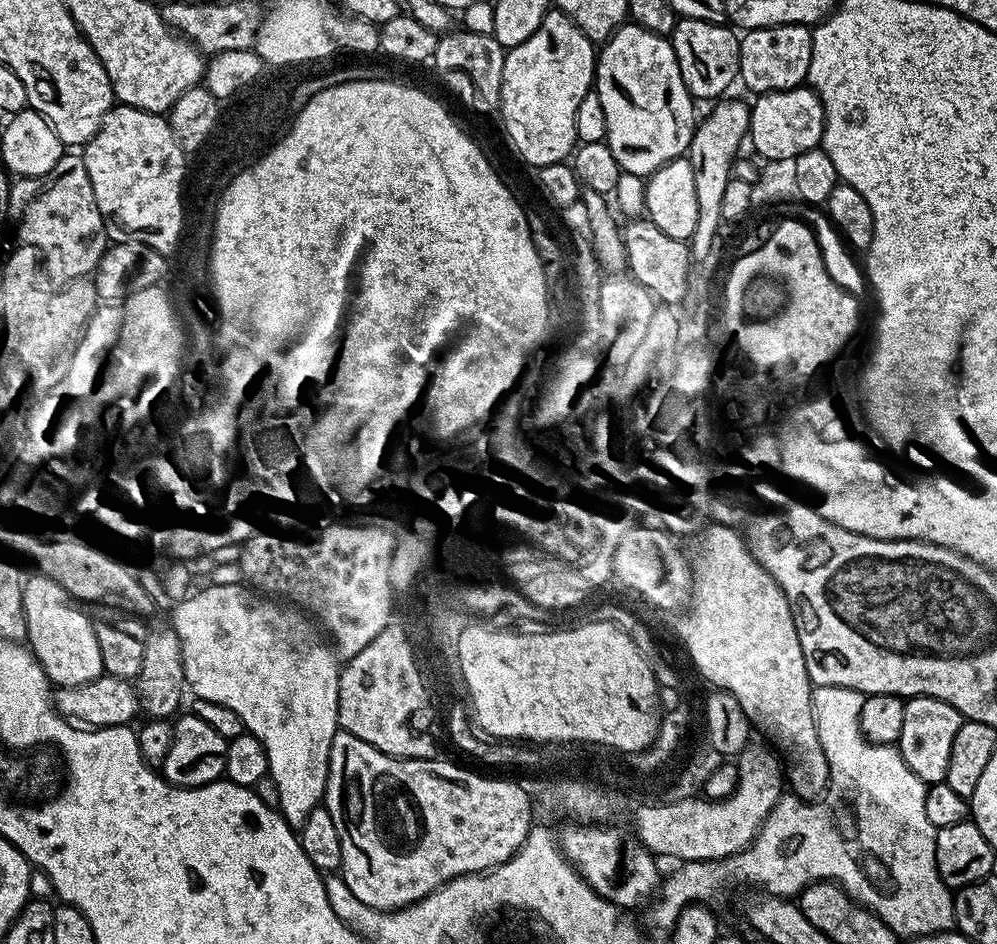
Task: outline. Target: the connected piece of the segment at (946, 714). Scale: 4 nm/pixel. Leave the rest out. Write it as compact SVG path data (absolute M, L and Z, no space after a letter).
M909 696L904 700L902 734L898 741L900 757L925 786L944 783L946 766L950 766L950 750L954 746L954 734L958 734L961 723L960 712L938 698Z

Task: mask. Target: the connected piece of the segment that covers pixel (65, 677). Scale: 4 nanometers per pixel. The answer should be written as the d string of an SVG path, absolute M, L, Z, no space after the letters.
M39 574L24 580L24 617L28 627L27 647L35 663L42 666L56 686L82 686L105 675L102 650L96 637L97 625L83 612L81 605L58 582Z

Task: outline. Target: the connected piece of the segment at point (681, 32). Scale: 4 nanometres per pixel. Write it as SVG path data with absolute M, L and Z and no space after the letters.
M680 18L670 39L682 78L697 101L723 97L727 93L724 91L732 83L737 83L740 74L740 36L727 23Z

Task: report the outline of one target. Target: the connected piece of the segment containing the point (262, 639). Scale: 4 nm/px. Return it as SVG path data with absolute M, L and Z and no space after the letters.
M212 584L201 592L193 591L177 603L180 605L170 624L180 639L184 679L191 695L234 710L244 723L245 733L261 741L268 759L267 775L276 787L278 811L292 829L298 830L310 810L324 799L330 746L338 731L341 665L337 653L320 641L321 633L303 611L240 584Z

